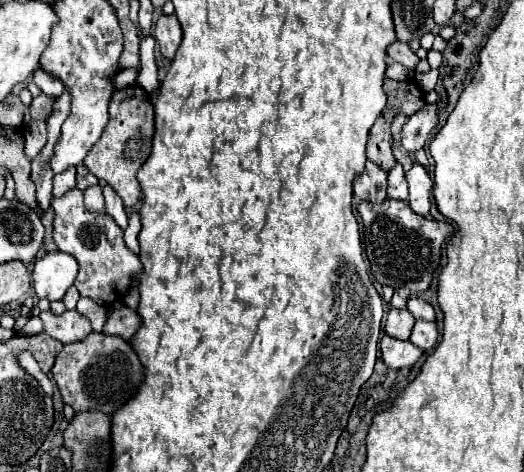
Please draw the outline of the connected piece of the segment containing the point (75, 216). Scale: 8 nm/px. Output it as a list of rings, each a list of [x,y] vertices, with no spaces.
[[[70,189],[64,197],[52,199],[54,211],[54,233],[52,239],[56,247],[64,253],[70,253],[80,269],[74,281],[74,287],[82,297],[90,297],[102,307],[112,305],[122,299],[130,287],[130,281],[136,273],[142,271],[138,255],[134,255],[122,239],[122,229],[106,213],[92,213],[84,207],[84,195],[80,189]]]

